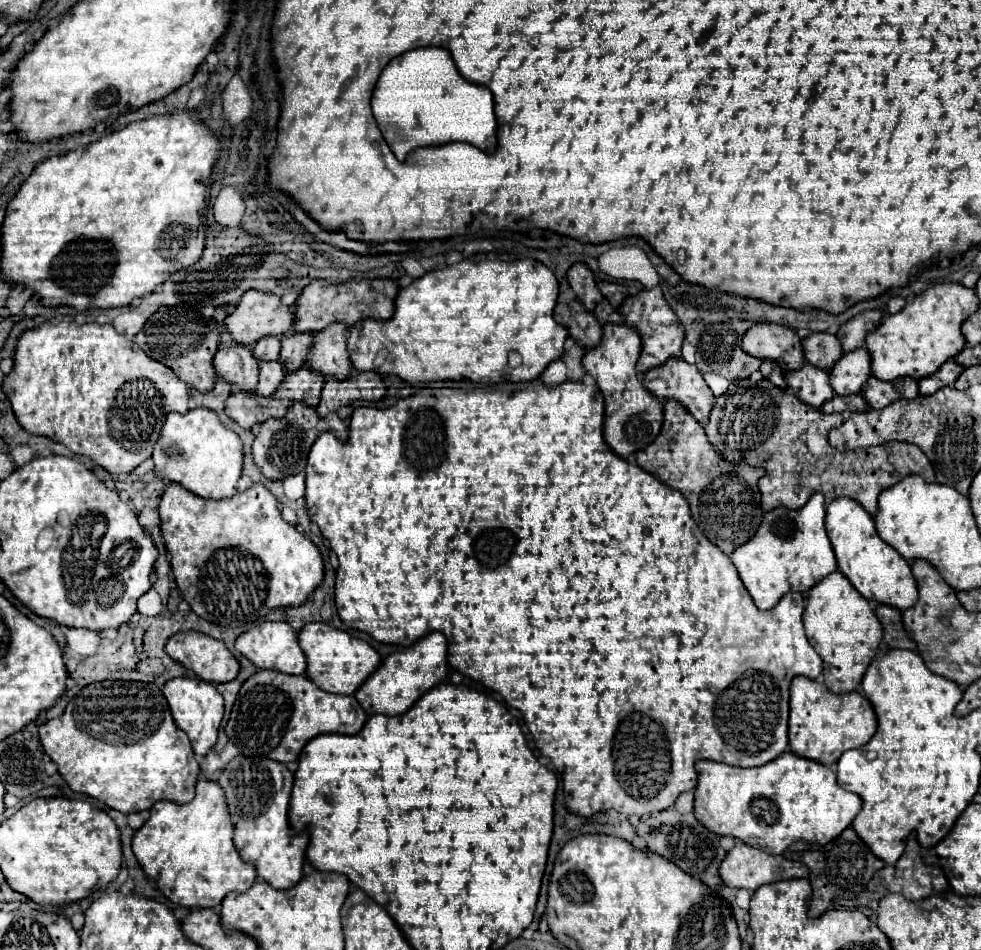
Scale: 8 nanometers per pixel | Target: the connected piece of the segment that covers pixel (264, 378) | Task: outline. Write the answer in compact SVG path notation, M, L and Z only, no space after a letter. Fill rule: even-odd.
M260 362L260 380L256 392L262 396L270 396L280 386L284 376L286 370L284 366L280 366L280 362Z

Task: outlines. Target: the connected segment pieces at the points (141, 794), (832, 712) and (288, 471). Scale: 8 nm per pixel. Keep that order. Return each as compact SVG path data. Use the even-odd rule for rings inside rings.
M96 682L82 688L60 718L40 726L40 744L74 792L88 794L124 814L150 810L158 800L186 804L194 798L198 762L188 736L176 726L156 684Z
M796 676L790 688L790 750L802 758L834 766L842 752L864 746L876 732L878 720L868 698L854 690L848 694L834 694L826 684L810 680L806 676Z
M294 402L286 418L270 418L260 426L260 432L256 434L254 450L252 450L254 462L258 464L260 472L270 480L284 480L288 476L294 476L304 470L310 446L324 430L334 430L340 440L348 440L348 428L336 412L330 412L326 414L326 418L320 418L314 408L300 406L300 402Z

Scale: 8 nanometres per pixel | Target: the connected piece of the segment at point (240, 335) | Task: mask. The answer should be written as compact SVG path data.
M248 290L236 310L226 318L226 328L232 332L234 342L254 344L268 334L286 334L292 322L294 306L284 306L278 294Z

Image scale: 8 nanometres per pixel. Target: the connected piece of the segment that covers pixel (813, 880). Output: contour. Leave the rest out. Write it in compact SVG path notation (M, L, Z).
M846 828L838 838L834 838L826 846L812 852L804 852L802 860L810 868L810 884L814 890L808 908L810 918L820 916L822 912L826 912L826 908L832 906L840 906L844 910L862 910L870 918L874 918L878 898L872 898L874 890L870 886L870 878L874 876L874 872L884 868L884 862L870 852L870 848L860 840L860 836L852 828Z

